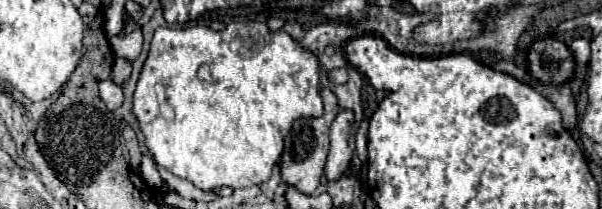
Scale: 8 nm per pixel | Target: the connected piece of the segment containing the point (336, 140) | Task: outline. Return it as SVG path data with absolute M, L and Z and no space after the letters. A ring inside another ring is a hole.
M346 109L338 113L330 127L330 151L324 166L328 181L340 179L355 151L354 115Z

